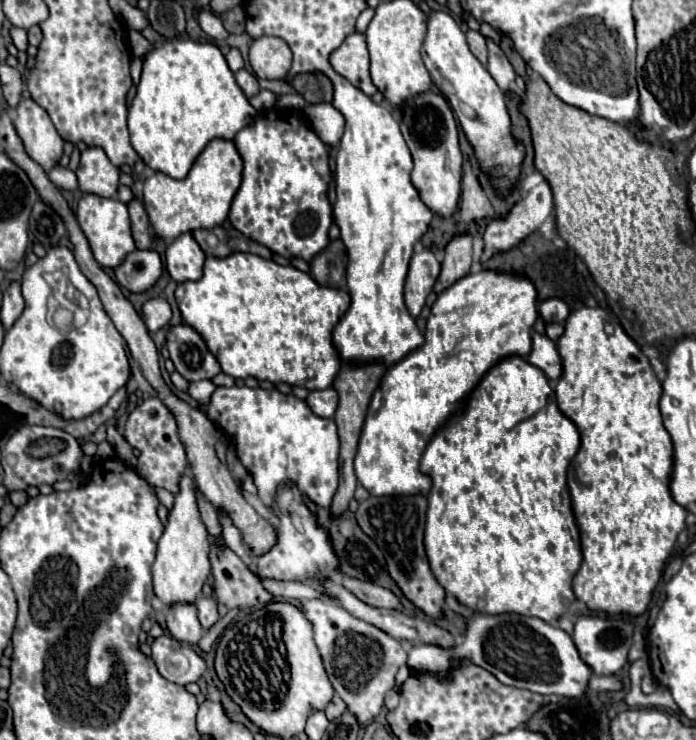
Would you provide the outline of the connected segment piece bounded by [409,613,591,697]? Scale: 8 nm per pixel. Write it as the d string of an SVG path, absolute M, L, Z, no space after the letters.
M473 613L473 617L467 619L465 641L461 645L457 645L455 649L413 645L409 649L409 669L437 673L441 669L449 669L451 659L457 655L463 659L471 659L471 663L483 667L485 671L491 671L491 675L495 675L503 685L529 689L541 695L555 693L563 697L579 697L583 695L591 677L591 669L579 659L579 653L569 633L537 617L519 617L515 613Z

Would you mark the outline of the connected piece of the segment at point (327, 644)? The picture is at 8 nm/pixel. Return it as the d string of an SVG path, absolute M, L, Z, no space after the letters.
M311 599L303 603L303 611L315 629L315 645L323 657L325 671L335 693L347 703L361 723L371 723L383 707L383 697L395 687L395 675L401 665L407 665L405 647L389 637L385 631L355 619L345 609L325 603L321 599Z

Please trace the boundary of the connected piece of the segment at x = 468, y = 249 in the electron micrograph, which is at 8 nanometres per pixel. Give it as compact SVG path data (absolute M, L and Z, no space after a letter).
M459 233L445 245L445 259L441 263L441 275L435 283L435 293L451 287L457 279L469 273L473 253L473 235Z

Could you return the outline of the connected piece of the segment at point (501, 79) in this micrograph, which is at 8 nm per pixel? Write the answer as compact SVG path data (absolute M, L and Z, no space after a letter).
M487 39L487 47L489 47L487 71L503 91L509 91L509 85L515 81L515 71L495 41Z

